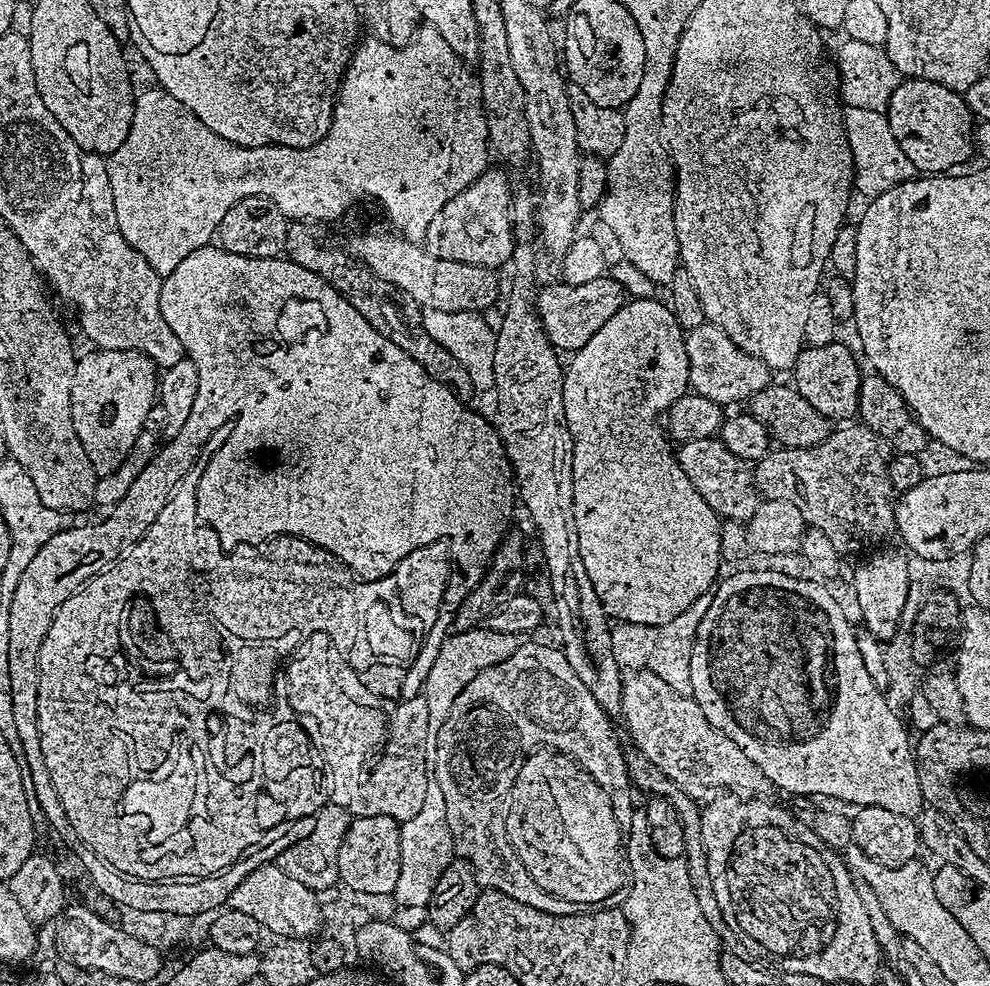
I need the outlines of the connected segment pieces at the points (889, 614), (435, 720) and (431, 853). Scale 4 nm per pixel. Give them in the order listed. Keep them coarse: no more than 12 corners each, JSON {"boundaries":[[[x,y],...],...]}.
{"boundaries":[[[867,553],[854,594],[867,633],[898,632],[912,583],[909,557]],[[487,626],[442,642],[422,695],[439,732],[454,698],[522,637]],[[429,786],[400,825],[401,869],[391,894],[427,909],[456,847],[446,798]]]}

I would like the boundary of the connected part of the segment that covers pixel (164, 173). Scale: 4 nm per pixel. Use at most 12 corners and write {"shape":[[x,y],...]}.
{"shape":[[433,28],[355,45],[328,132],[240,148],[166,89],[106,156],[163,278],[226,210],[344,184],[410,230],[485,169],[486,101]]}

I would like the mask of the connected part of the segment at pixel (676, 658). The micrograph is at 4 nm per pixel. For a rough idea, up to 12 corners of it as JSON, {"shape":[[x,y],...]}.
{"shape":[[712,592],[665,624],[617,623],[612,653],[691,696],[690,654]]}

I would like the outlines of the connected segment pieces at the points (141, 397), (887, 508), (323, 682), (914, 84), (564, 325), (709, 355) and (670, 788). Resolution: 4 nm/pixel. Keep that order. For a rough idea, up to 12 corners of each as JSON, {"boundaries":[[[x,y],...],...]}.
{"boundaries":[[[146,354],[76,362],[74,434],[97,477],[122,466],[158,400]],[[865,424],[773,447],[751,475],[841,554],[896,532],[888,443]],[[308,634],[286,704],[348,808],[388,738],[386,708],[327,634]],[[901,79],[886,115],[920,174],[974,152],[955,88]],[[611,275],[548,282],[534,305],[552,347],[578,351],[626,303]],[[706,322],[684,345],[697,396],[729,406],[770,382],[726,330]],[[635,746],[623,753],[631,787],[682,818],[683,859],[706,922],[723,933],[702,846],[701,805]]]}

